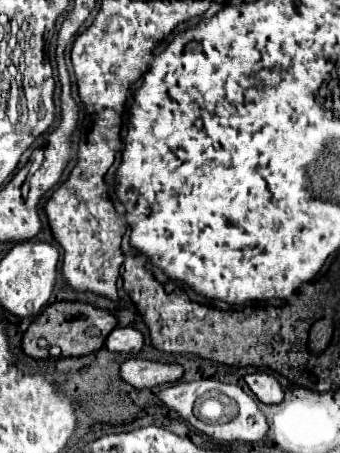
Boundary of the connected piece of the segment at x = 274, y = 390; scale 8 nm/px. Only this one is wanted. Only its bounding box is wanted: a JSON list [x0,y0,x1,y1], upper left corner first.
[244,372,284,404]

